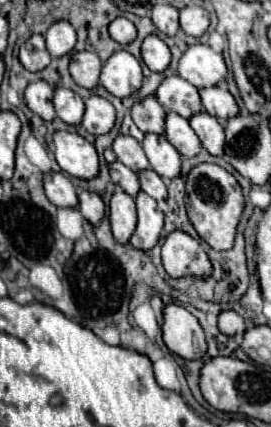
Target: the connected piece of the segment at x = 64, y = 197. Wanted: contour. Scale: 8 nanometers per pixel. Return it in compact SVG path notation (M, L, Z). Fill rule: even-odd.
M46 172L44 174L44 190L46 190L46 196L50 198L50 202L54 202L54 206L74 208L78 204L76 190L62 172Z

